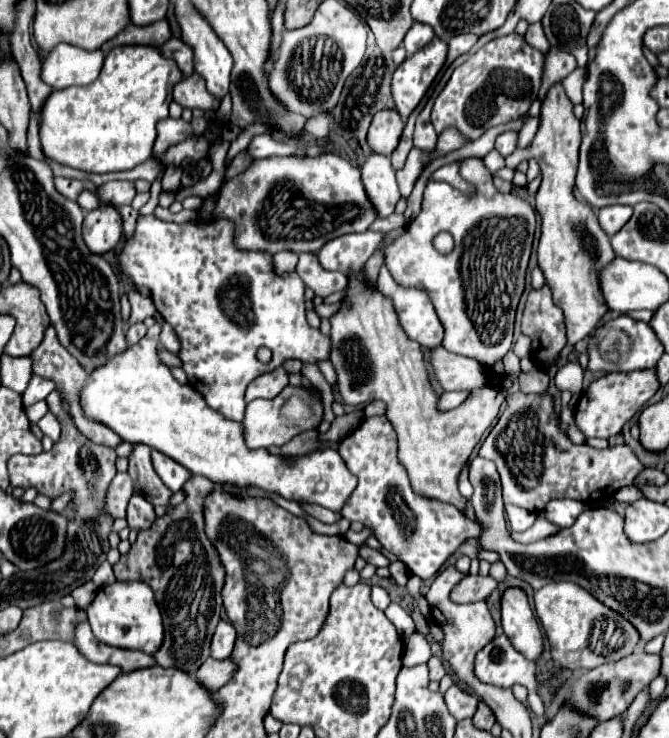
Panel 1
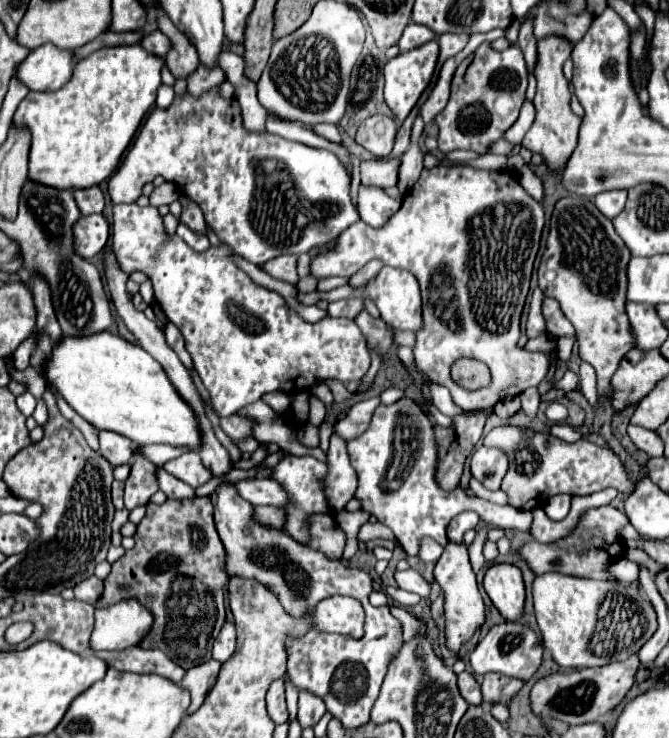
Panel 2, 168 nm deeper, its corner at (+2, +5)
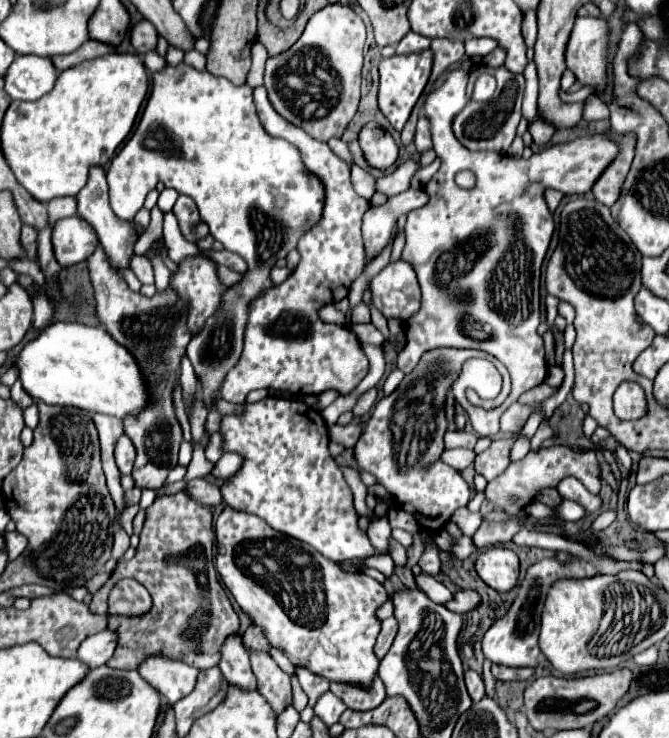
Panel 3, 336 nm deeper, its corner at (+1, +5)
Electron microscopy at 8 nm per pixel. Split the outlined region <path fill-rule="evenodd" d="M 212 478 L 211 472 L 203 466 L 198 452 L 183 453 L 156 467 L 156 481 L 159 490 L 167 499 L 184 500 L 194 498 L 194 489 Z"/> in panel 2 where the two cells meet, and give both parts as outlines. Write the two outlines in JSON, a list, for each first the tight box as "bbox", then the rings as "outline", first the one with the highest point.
[{"bbox":[162,452,212,489],"outline":[[[198,452],[180,454],[178,458],[164,462],[162,468],[194,489],[212,478],[211,472],[206,466],[203,466]]]},{"bbox":[156,467,195,500],"outline":[[[156,467],[156,481],[159,490],[166,494],[167,499],[184,500],[195,496],[194,488],[175,478],[162,467]]]}]

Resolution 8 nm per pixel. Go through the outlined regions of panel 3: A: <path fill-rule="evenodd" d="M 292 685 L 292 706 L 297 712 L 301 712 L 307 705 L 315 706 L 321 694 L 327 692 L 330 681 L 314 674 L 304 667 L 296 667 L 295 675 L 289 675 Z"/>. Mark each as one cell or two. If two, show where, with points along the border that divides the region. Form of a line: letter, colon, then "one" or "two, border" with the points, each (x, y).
A: two, border (296, 675), (296, 679), (307, 696), (309, 704)

